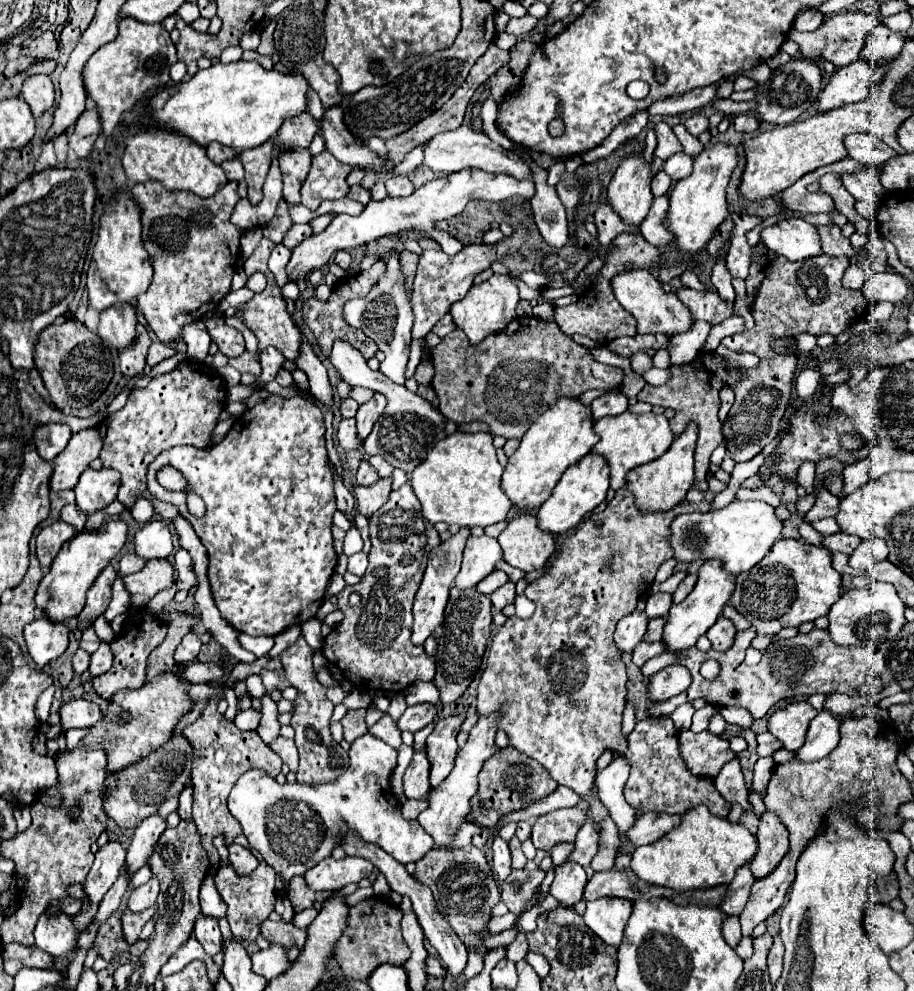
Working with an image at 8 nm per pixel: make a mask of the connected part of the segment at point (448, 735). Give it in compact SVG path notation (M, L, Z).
M454 714L448 718L438 718L432 734L426 738L426 754L430 760L430 784L436 788L454 768L454 758L458 754L456 734L460 732L466 714Z

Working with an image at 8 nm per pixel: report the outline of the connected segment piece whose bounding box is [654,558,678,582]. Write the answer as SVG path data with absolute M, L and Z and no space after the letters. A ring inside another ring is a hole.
M670 558L670 560L666 560L660 568L658 568L658 572L656 572L656 578L654 580L658 580L658 582L664 582L666 578L670 578L672 576L672 572L674 572L674 568L676 568L676 560L674 558Z

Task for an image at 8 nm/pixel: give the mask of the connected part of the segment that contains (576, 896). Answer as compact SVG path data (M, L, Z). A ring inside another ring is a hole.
M562 864L554 870L554 882L550 884L550 894L564 908L574 908L580 900L584 900L582 892L588 882L584 868L580 864Z

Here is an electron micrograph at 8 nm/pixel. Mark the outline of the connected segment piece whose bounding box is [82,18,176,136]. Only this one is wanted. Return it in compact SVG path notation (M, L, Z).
M122 18L120 20L120 28L118 28L116 40L104 44L104 48L98 48L90 56L88 64L82 70L82 82L84 82L86 96L92 98L94 104L96 104L104 136L112 136L114 128L122 122L124 114L130 112L142 98L146 98L148 94L164 88L170 82L170 74L168 72L170 72L170 66L174 62L176 62L174 42L170 40L170 34L160 24L140 24L138 20L130 20L130 18Z

